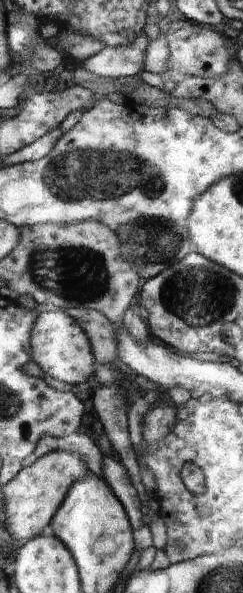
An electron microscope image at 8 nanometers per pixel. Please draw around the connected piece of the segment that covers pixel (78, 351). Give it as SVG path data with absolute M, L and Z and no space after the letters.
M58 309L39 313L31 331L31 359L34 360L50 377L78 385L94 373L94 355L91 342L83 328L71 316L64 315Z

